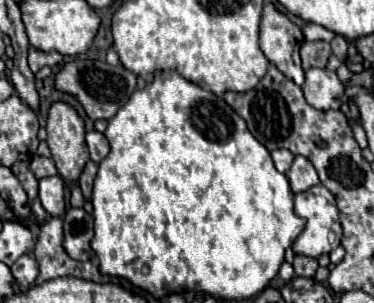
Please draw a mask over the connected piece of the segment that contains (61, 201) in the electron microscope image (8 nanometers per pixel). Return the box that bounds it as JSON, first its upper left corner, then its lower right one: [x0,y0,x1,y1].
[39,177,65,217]

